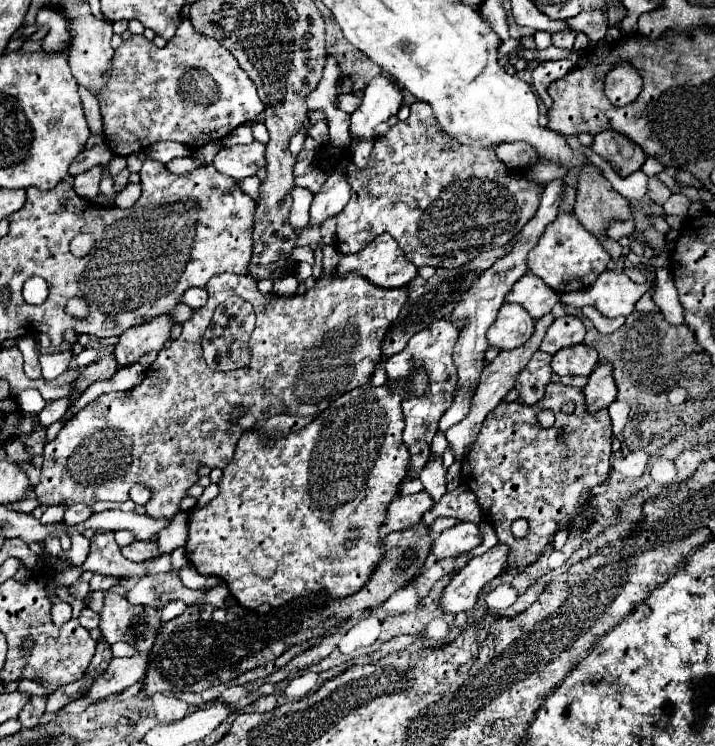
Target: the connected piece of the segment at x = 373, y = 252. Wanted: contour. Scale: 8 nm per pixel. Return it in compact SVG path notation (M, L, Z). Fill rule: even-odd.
M379 235L359 253L341 255L337 273L347 275L351 271L359 271L359 275L379 283L379 287L405 287L417 277L417 267L405 259L391 235Z

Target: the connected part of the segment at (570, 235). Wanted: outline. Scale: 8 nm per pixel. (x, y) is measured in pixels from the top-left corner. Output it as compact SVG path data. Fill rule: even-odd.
M559 213L553 223L545 227L543 237L539 243L529 251L527 265L529 271L543 279L543 283L557 293L571 293L571 291L583 291L591 287L597 277L607 269L611 261L609 251L601 245L597 235L591 235L573 213Z

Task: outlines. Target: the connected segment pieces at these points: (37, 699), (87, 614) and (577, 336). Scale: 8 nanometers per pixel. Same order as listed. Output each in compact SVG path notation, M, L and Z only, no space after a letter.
M33 695L27 701L27 705L19 713L19 721L23 727L35 727L39 723L41 715L45 713L45 701L47 701L47 695Z
M85 607L79 615L79 623L85 627L85 629L93 629L93 627L99 627L99 615L95 611L91 611L89 607Z
M565 315L559 317L547 331L543 343L541 343L541 351L555 355L559 349L563 347L571 347L571 345L579 345L585 339L585 325L579 317L575 315Z

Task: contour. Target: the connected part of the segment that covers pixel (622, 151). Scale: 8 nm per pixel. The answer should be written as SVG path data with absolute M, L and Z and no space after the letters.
M617 131L597 133L591 149L599 153L615 169L615 173L619 173L619 177L635 173L645 163L643 149Z

